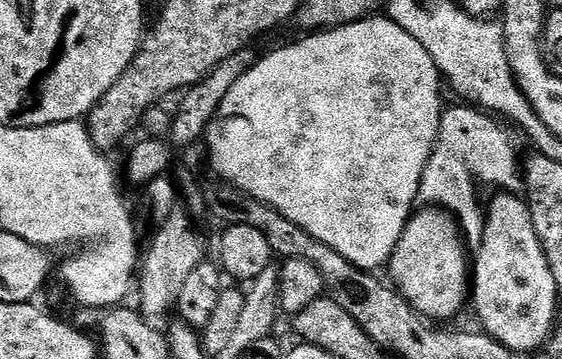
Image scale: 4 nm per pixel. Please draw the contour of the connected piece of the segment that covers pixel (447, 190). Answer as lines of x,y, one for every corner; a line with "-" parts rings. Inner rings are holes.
463,105
465,107
453,107
444,112
441,117
441,128
439,129
439,133
437,134
437,142
433,145
433,152
431,153
431,157
427,161
427,165
423,169
423,177
421,178
421,184
419,185
419,193
417,194
418,200
422,204
431,206
431,207
439,207
443,211
448,211
450,215
453,216
454,219
457,220
458,227
461,228
461,234
464,236
466,240
470,244
476,245
481,241
481,234
483,233
483,229
485,228
485,213
484,210
479,206
477,208
477,179
481,183
486,183
489,187
497,187
493,189
500,189
505,193
513,193
518,190
522,186
523,183
523,167
519,162
517,163
517,147
513,144
513,135
508,131
510,128
506,126
504,122
500,118
494,117
492,114
486,113
484,110
478,109
473,105

